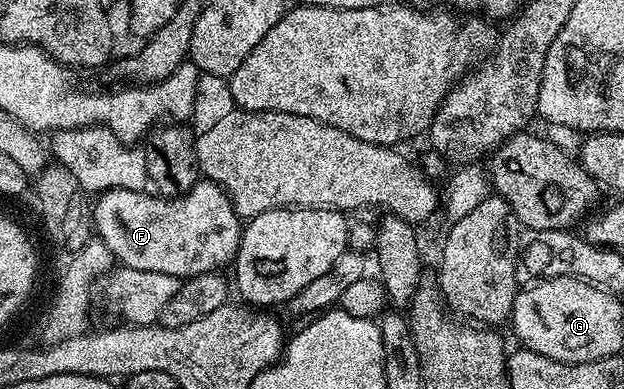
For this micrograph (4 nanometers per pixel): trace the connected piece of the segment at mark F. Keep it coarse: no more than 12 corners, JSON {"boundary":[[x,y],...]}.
{"boundary":[[219,184],[107,190],[93,230],[122,267],[224,271],[243,219]]}

